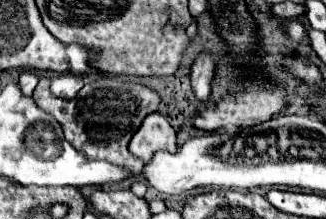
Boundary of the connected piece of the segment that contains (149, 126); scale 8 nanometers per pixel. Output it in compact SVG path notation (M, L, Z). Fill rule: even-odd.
M151 113L145 117L143 125L133 135L129 151L147 163L153 157L153 153L161 149L167 149L171 153L177 151L175 129L161 113Z

